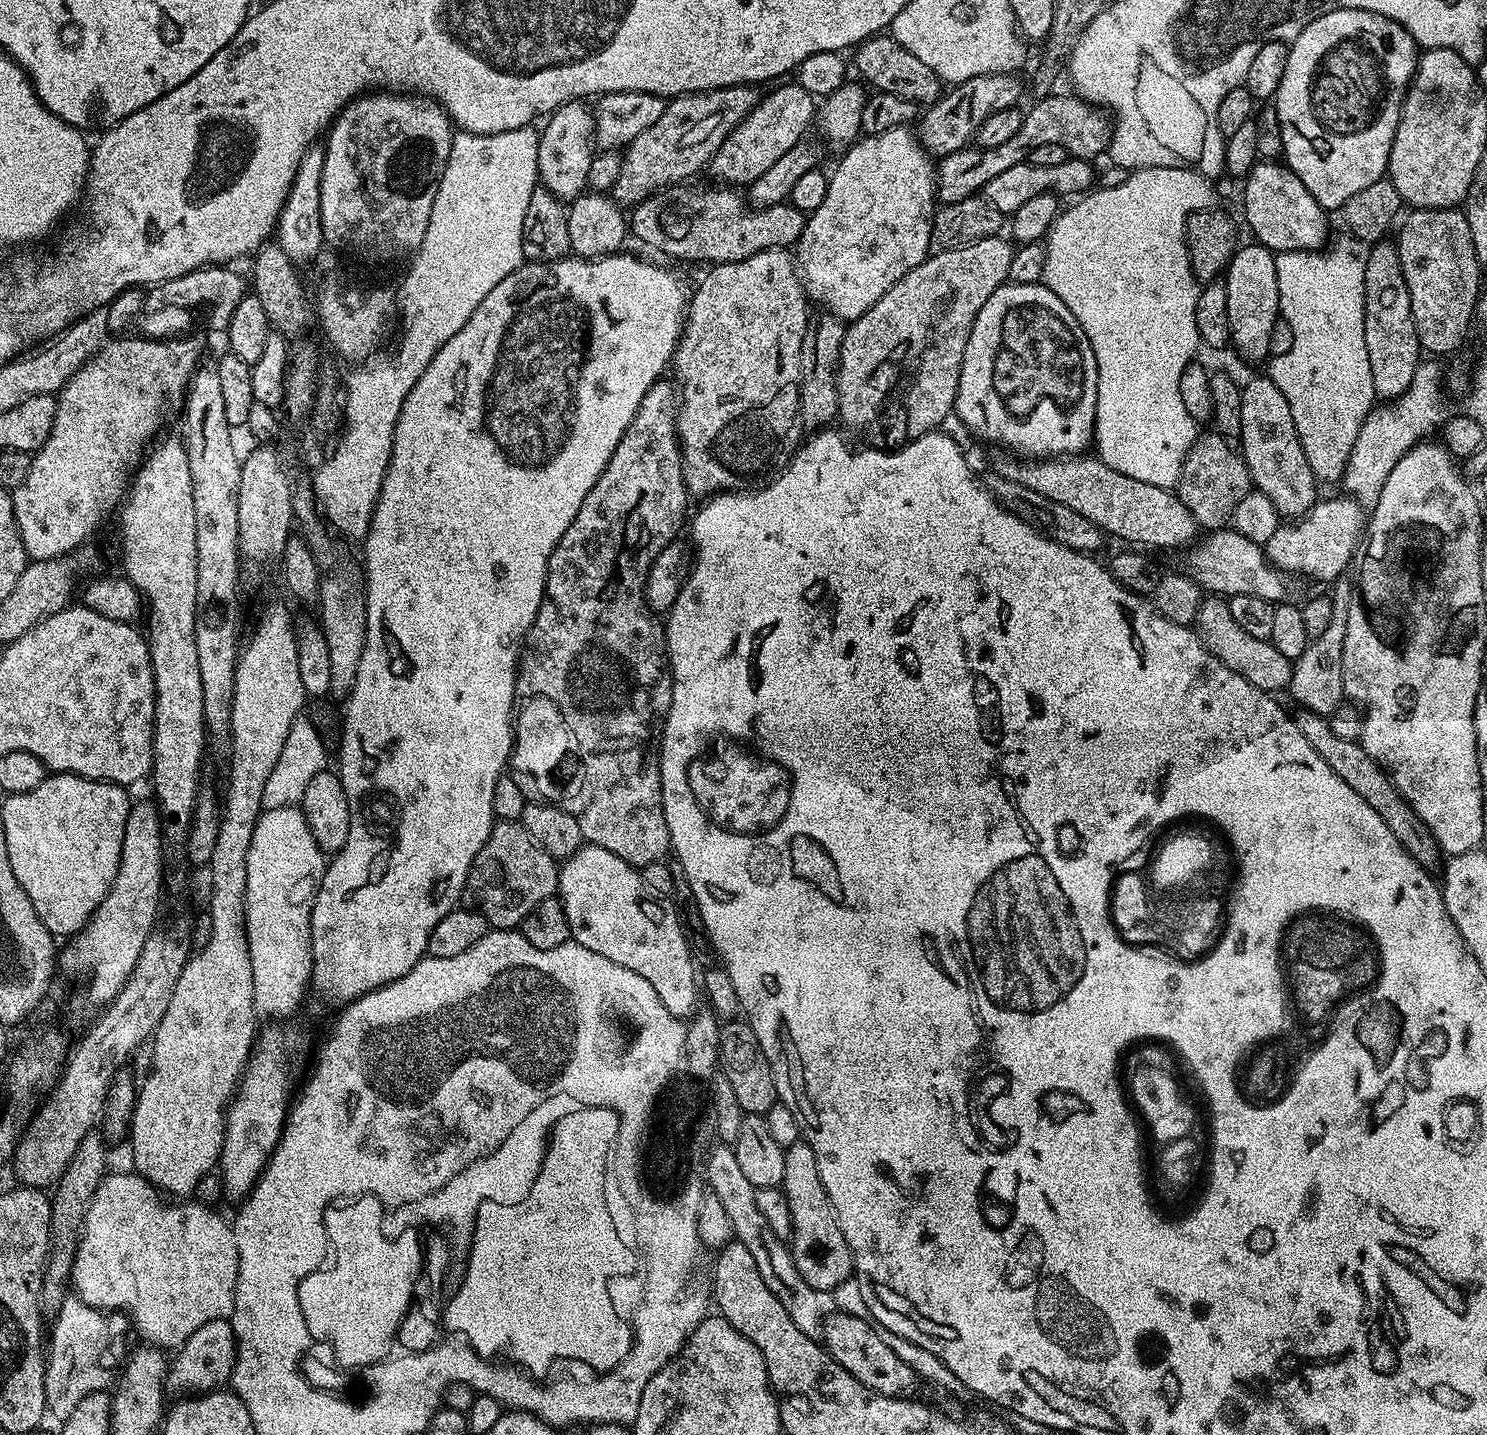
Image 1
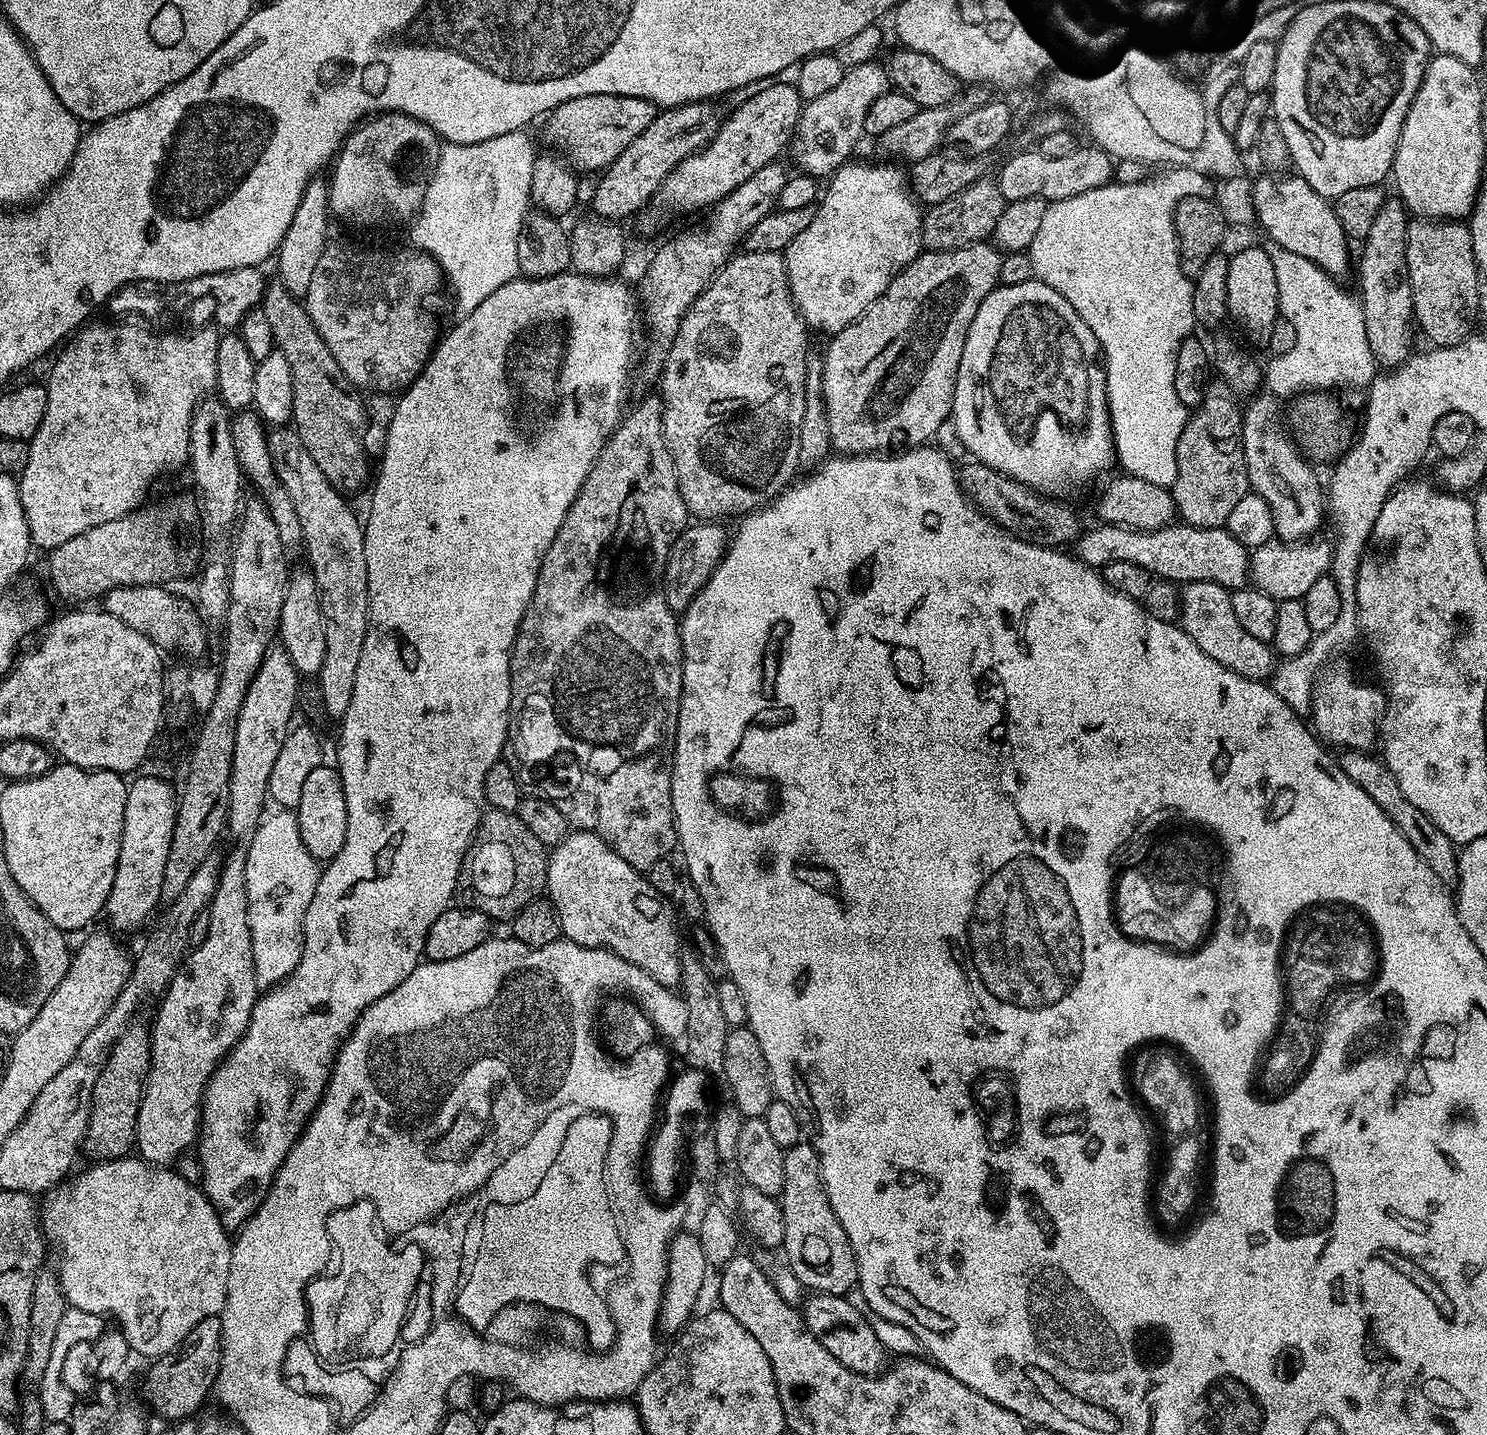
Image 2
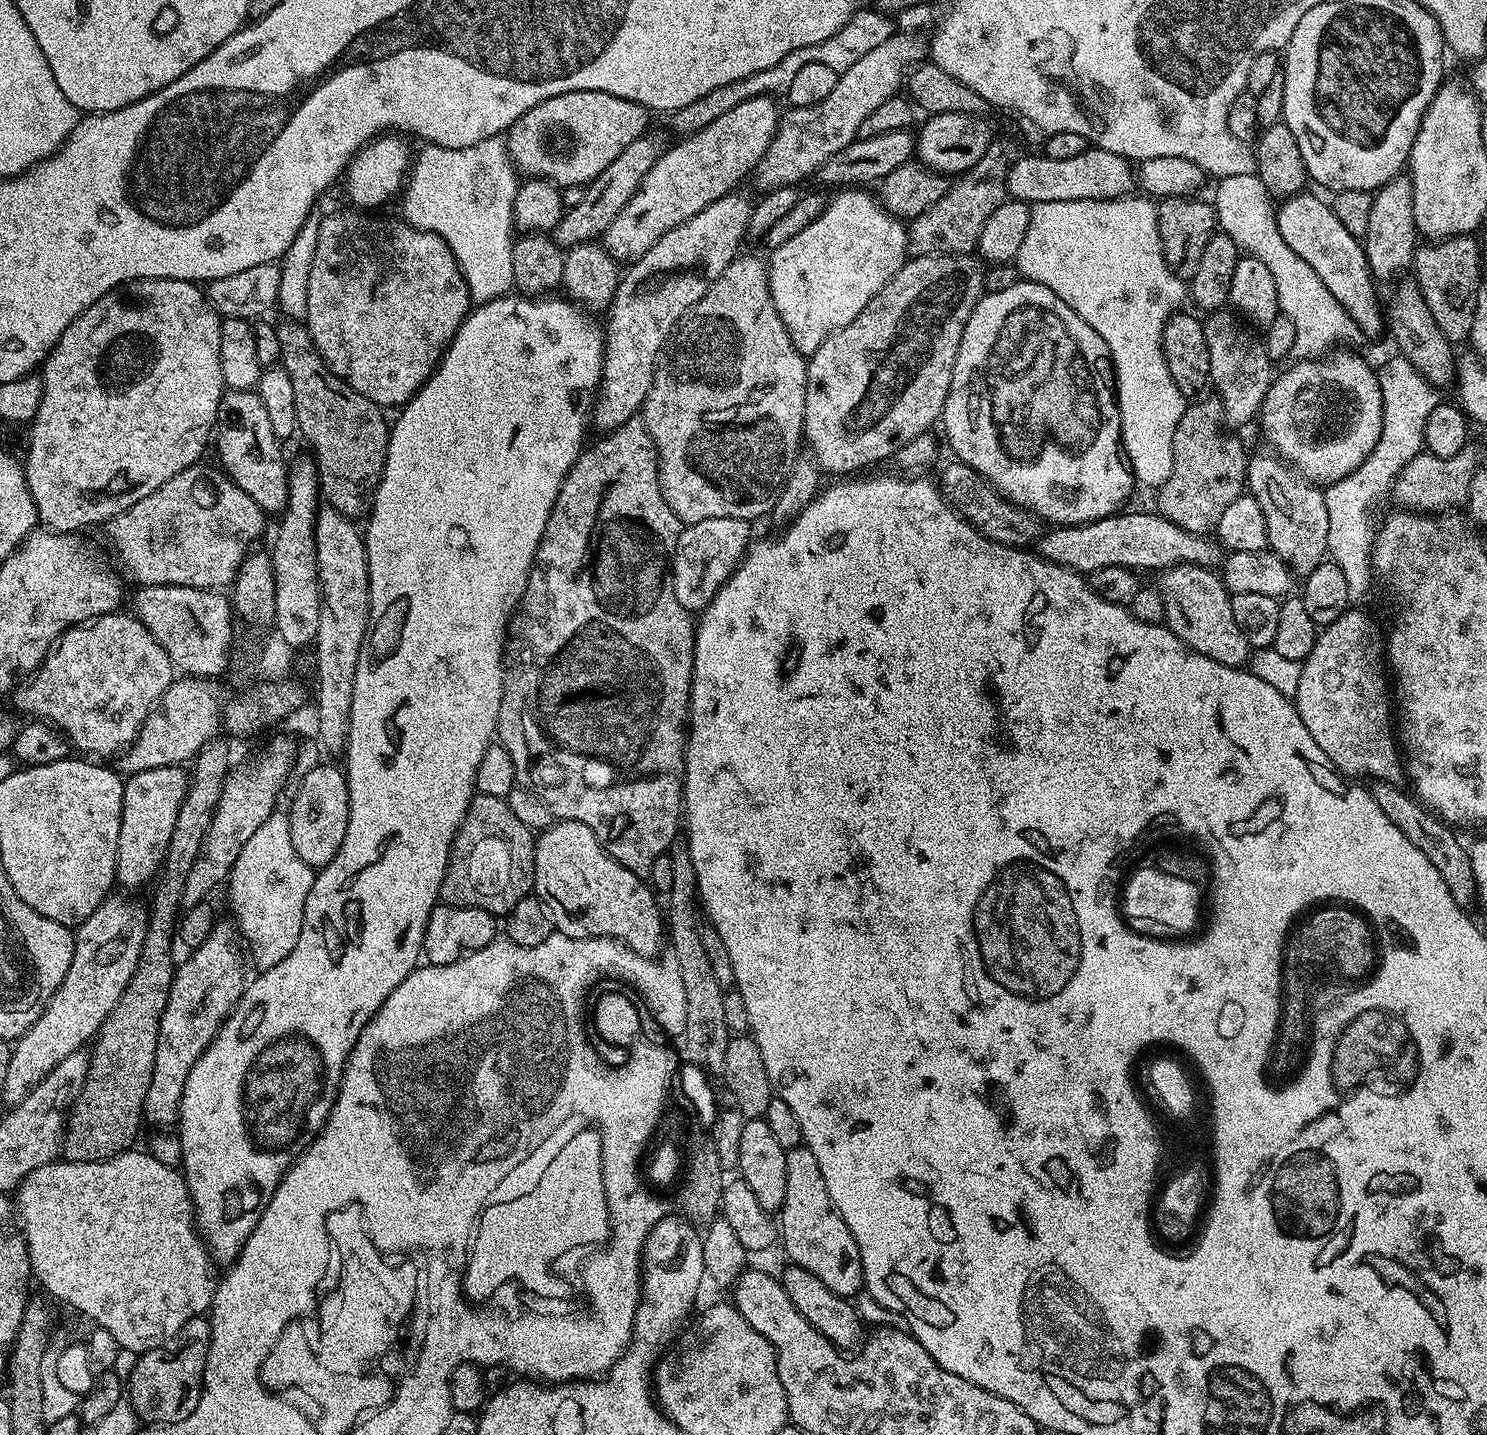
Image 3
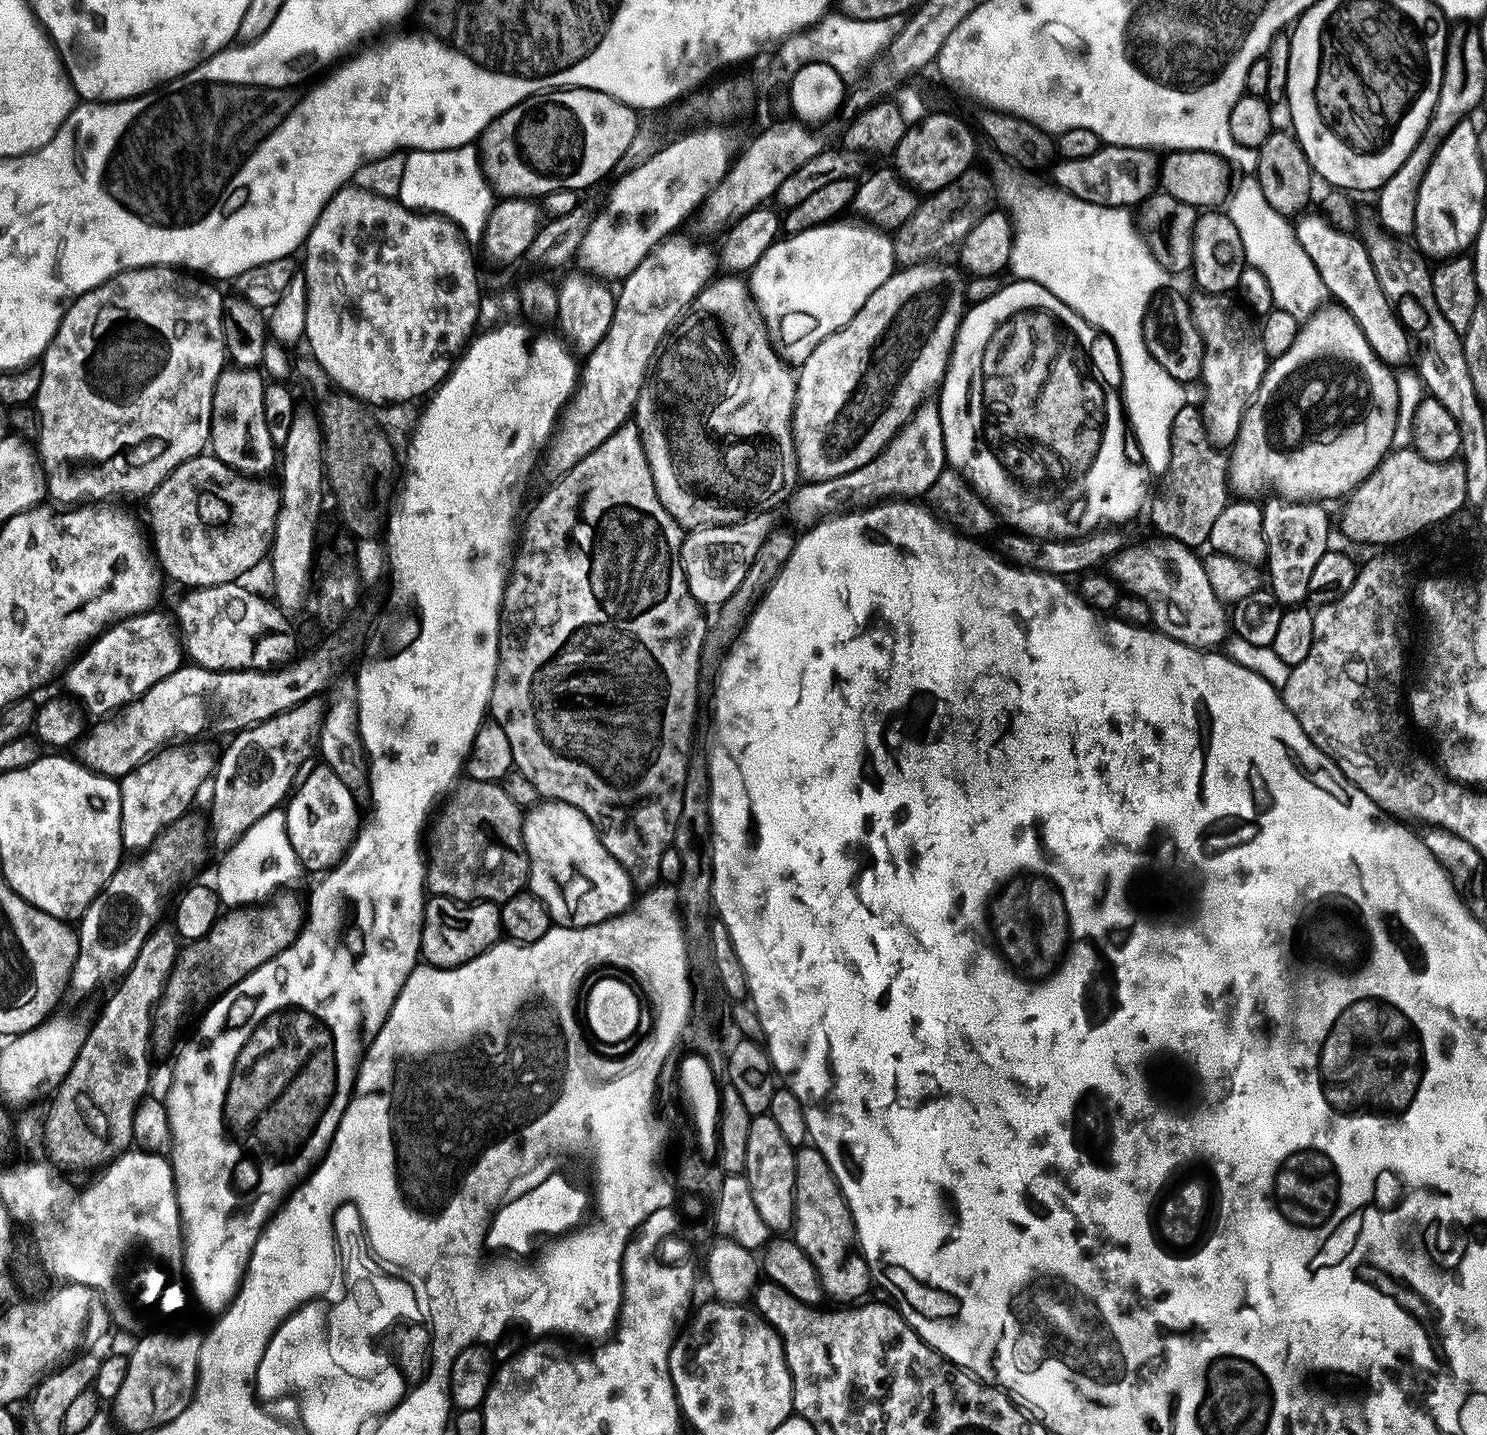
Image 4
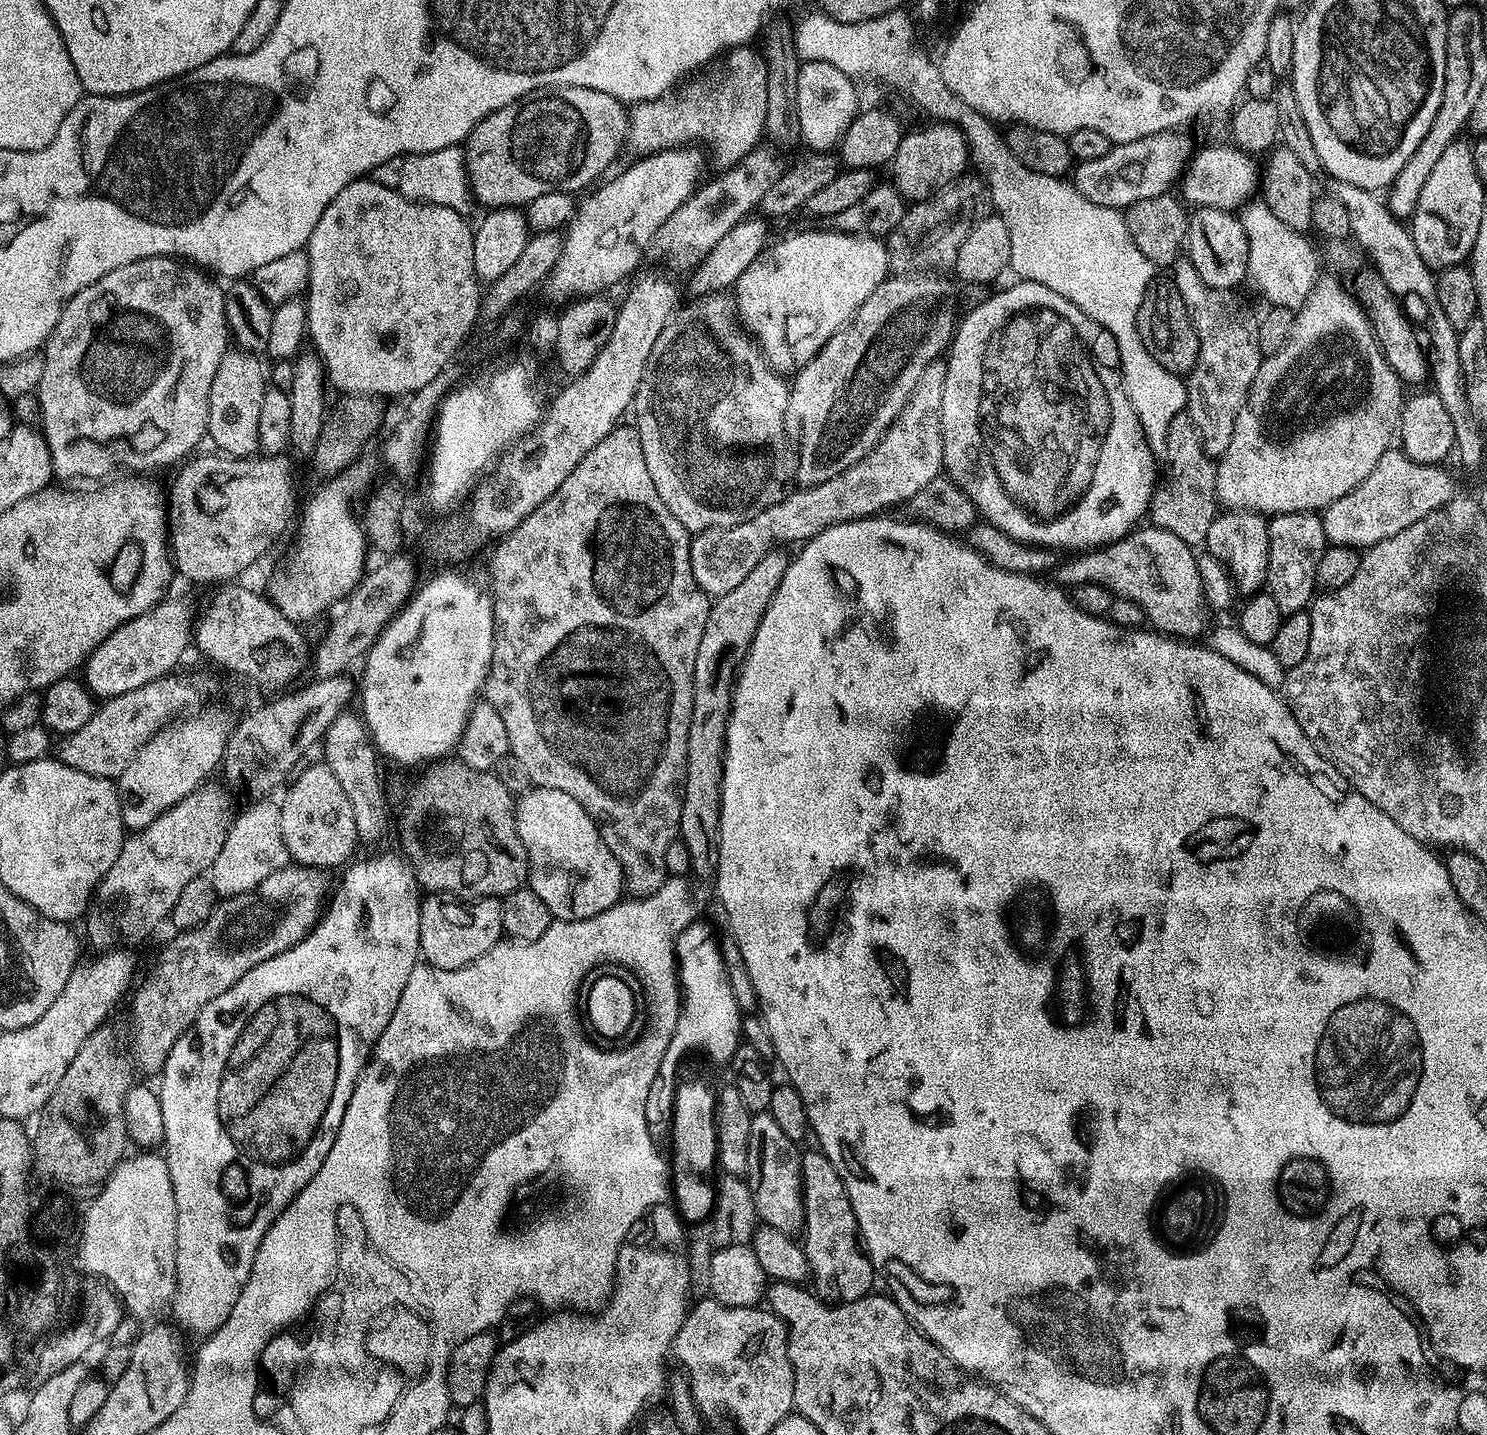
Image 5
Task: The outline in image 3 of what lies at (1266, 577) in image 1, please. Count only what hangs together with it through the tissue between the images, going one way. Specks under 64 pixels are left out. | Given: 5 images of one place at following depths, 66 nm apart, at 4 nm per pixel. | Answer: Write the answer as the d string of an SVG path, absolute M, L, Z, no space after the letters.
M1124 510L1101 520L1091 520L1088 524L1066 524L1053 527L1048 530L1052 532L1045 531L1036 541L1035 551L1040 559L1049 560L1058 566L1070 569L1071 572L1081 574L1102 570L1102 566L1122 566L1133 570L1141 570L1140 568L1163 570L1173 568L1176 564L1197 564L1202 568L1215 569L1221 563L1222 548L1215 539L1182 530L1180 526L1174 526L1174 522L1170 522L1165 516L1161 516L1155 511L1152 511L1153 513L1128 511Z

